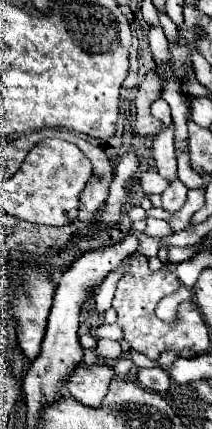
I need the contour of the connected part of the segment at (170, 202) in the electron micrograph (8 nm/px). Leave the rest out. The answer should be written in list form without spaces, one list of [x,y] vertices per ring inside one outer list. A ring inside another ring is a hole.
[[[180,180],[170,182],[170,186],[162,194],[162,208],[176,212],[186,202],[186,192],[188,192],[188,188]]]

